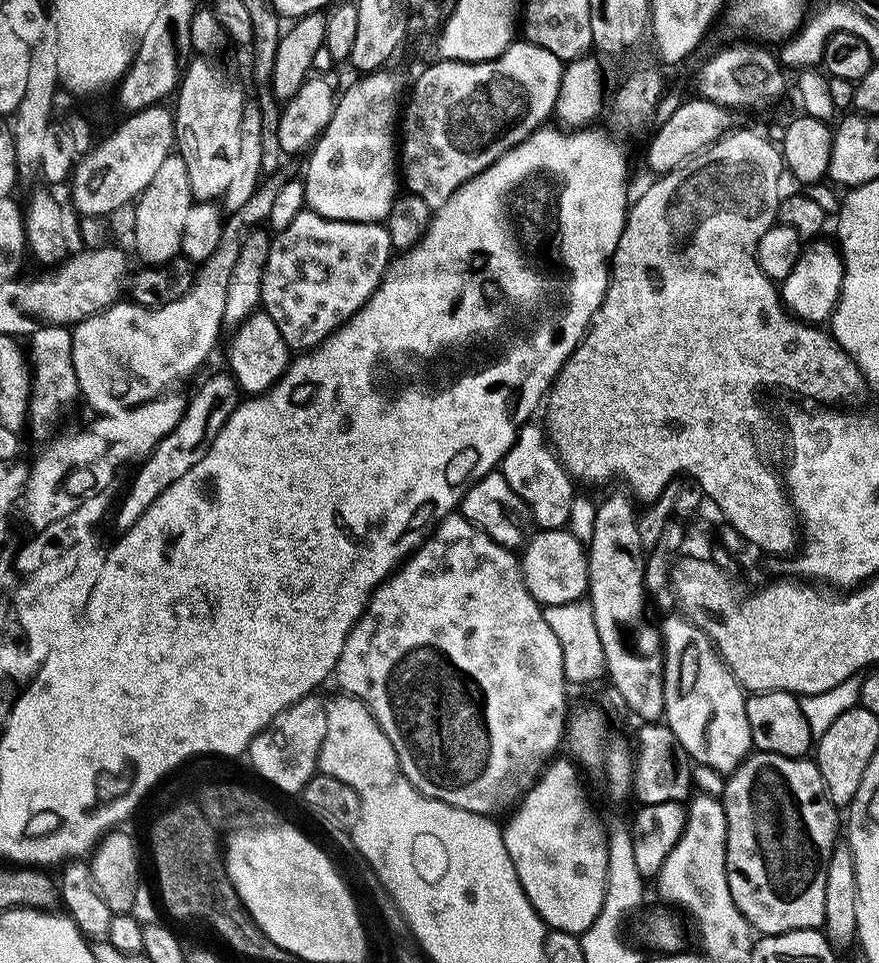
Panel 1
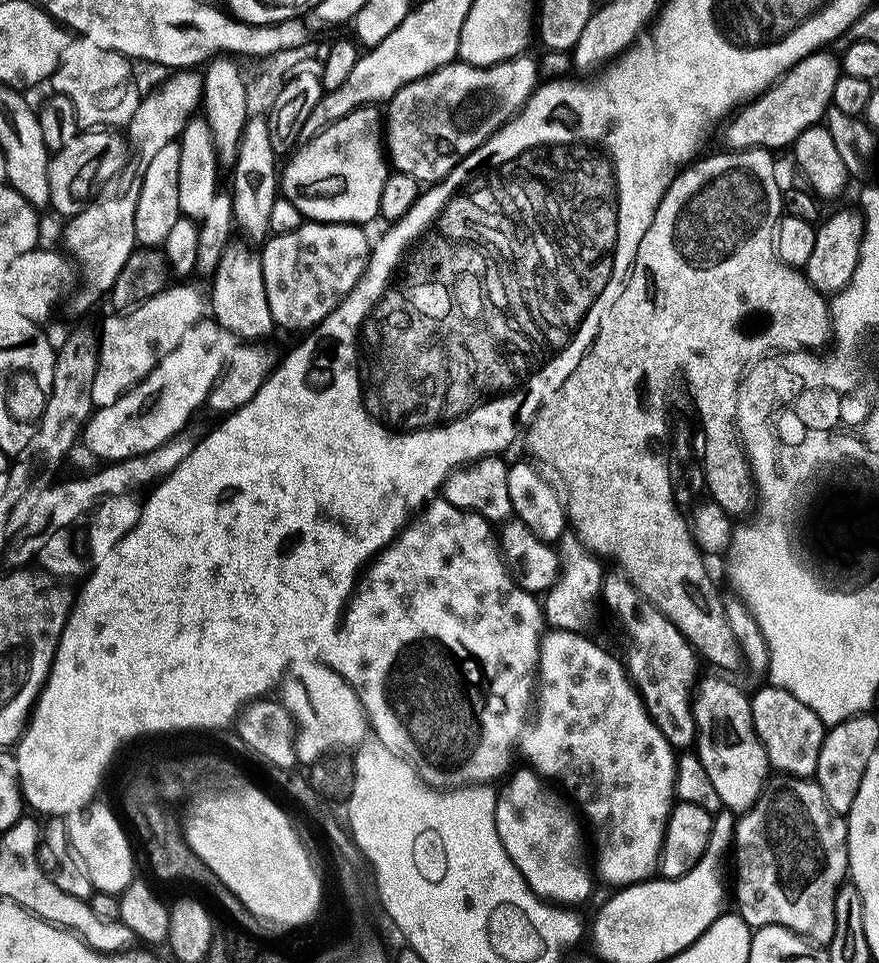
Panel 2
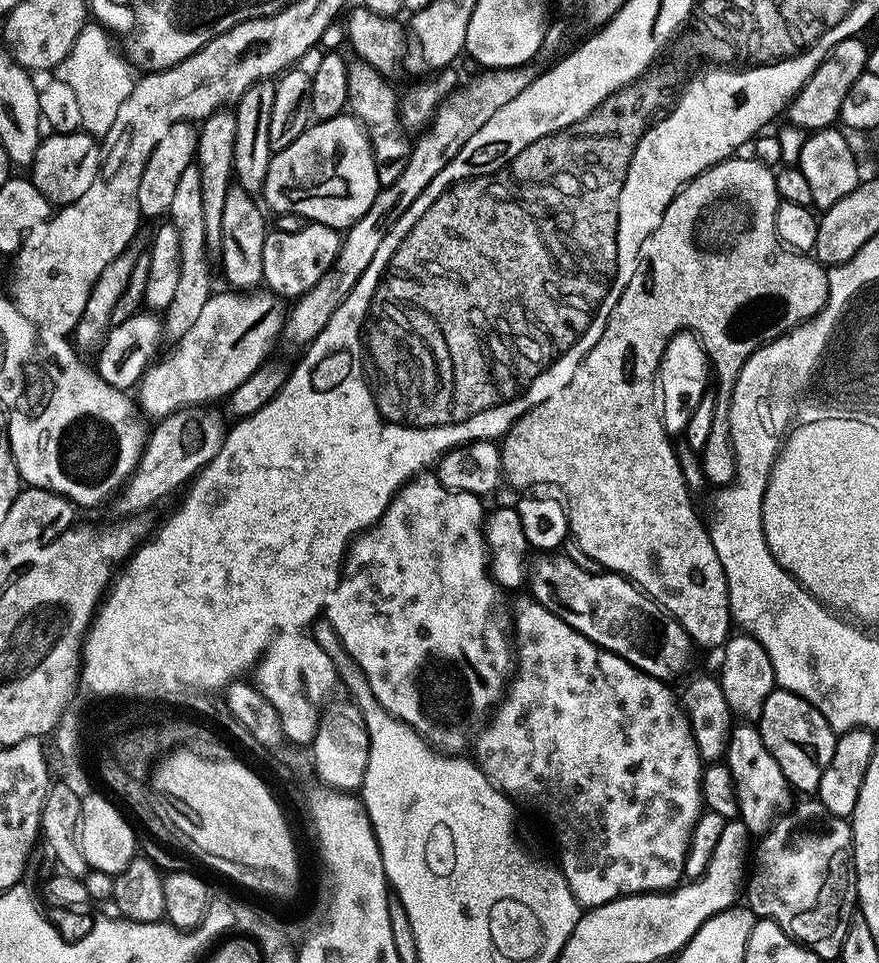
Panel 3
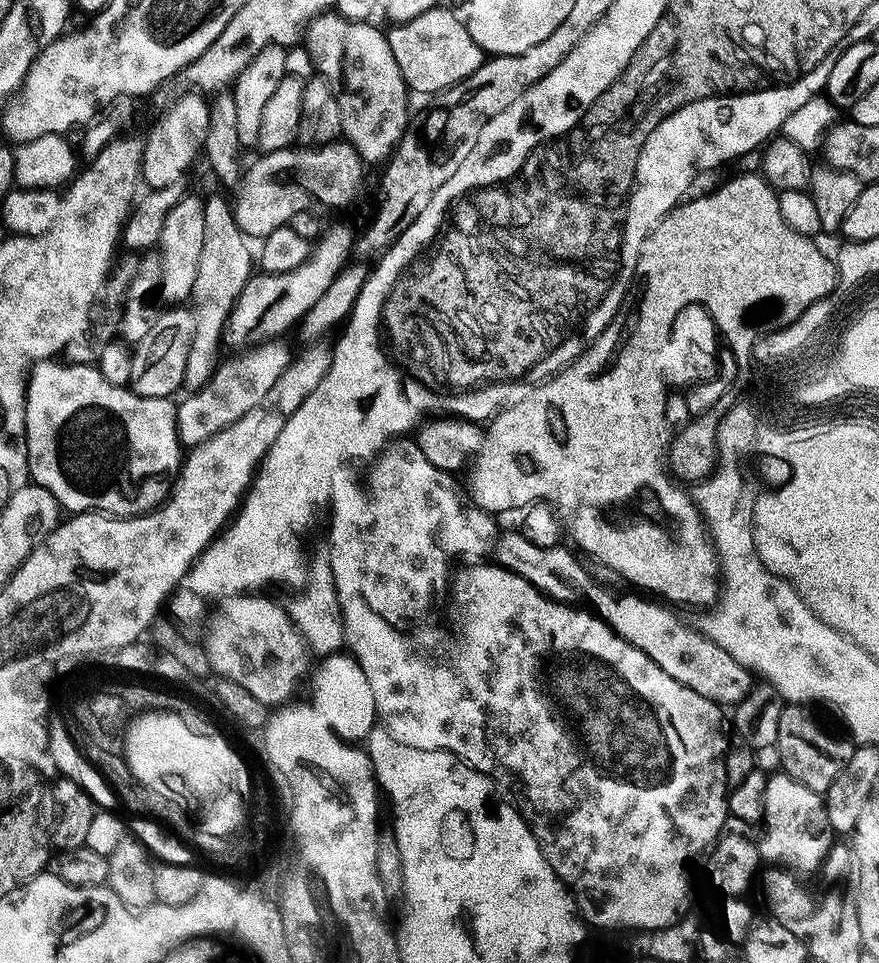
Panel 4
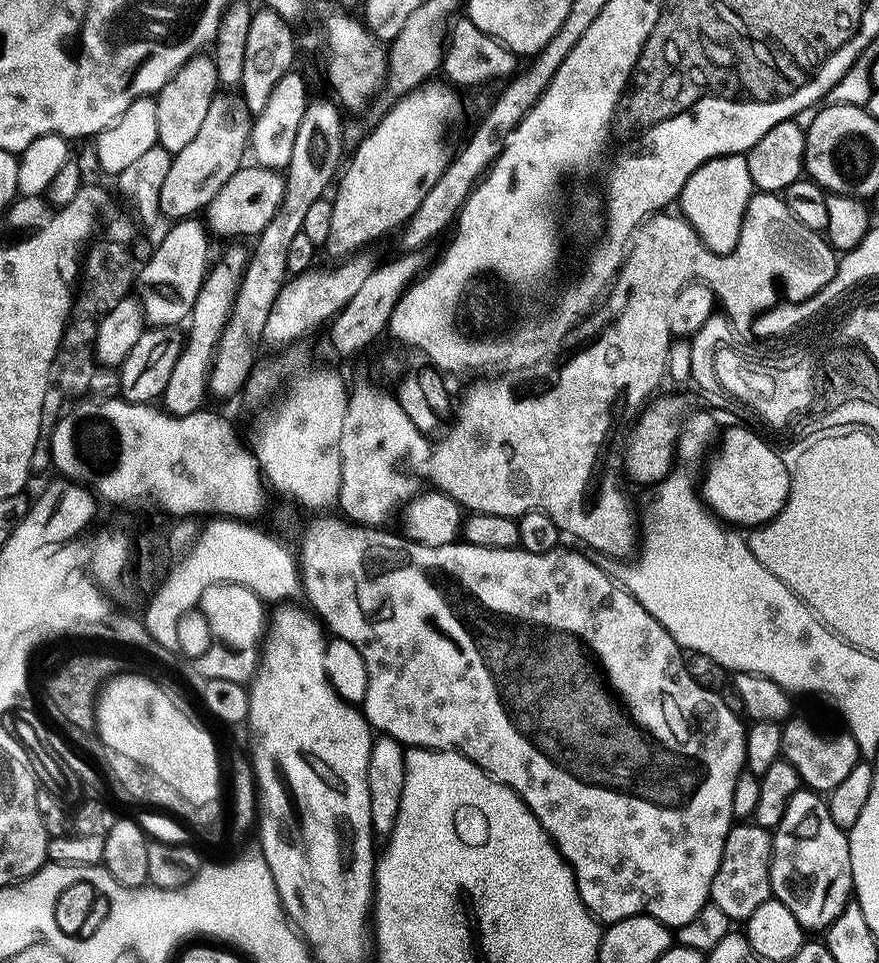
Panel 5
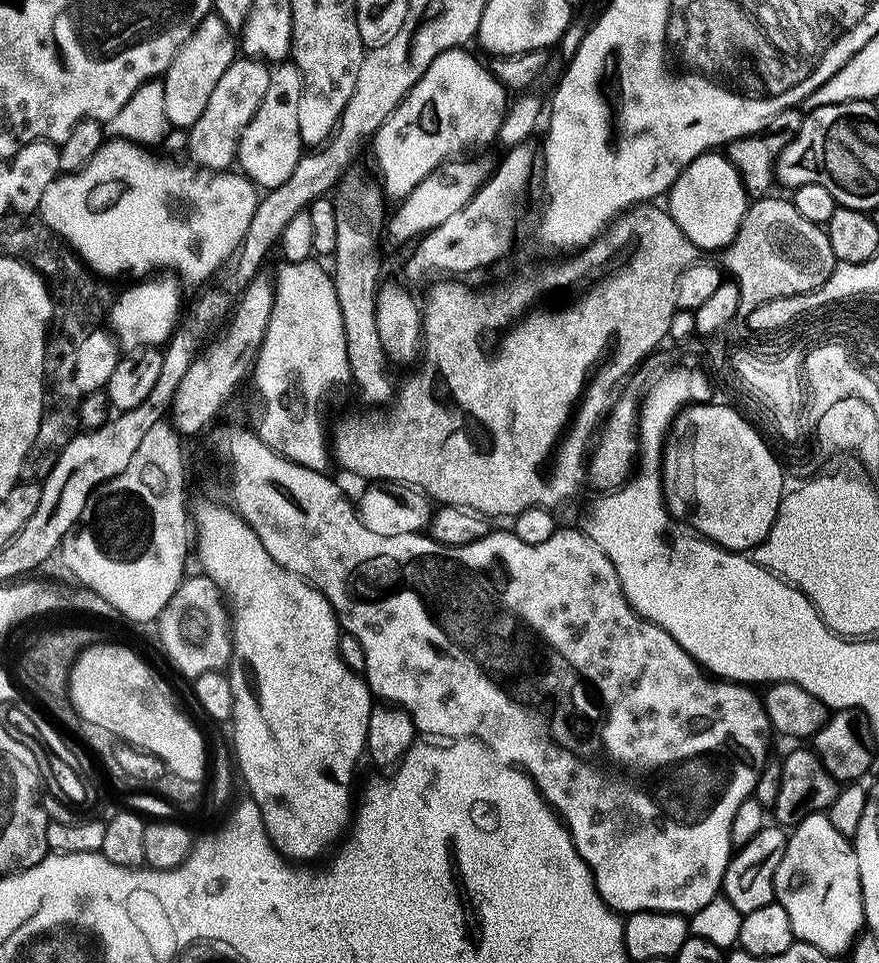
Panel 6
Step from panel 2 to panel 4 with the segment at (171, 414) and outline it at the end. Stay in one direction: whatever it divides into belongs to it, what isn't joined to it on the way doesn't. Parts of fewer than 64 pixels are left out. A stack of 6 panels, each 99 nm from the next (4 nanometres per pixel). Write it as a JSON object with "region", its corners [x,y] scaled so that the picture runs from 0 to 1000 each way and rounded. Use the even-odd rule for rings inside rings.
{"region":[[[389,234],[375,236],[367,242],[365,249],[356,259],[349,272],[338,280],[288,286],[270,313],[255,345],[254,356],[264,363],[280,363],[306,353],[316,353],[332,339],[340,337],[354,324],[362,313],[375,301],[375,297],[386,288],[399,269],[398,260],[404,259],[405,243]]]}

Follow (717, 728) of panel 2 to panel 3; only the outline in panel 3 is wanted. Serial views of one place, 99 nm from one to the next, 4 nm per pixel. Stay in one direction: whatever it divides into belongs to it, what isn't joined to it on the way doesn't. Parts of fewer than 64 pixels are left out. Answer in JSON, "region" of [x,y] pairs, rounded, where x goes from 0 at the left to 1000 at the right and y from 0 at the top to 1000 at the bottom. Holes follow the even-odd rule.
{"region":[[[837,754],[832,759],[826,794],[833,802],[834,812],[837,814],[837,827],[842,838],[841,850],[846,853],[857,869],[865,870],[878,861],[889,844],[898,838],[896,830],[903,827],[903,822],[896,809],[890,804],[890,795],[885,795],[876,779],[871,779],[865,766],[863,755],[846,755],[849,756]]]}

